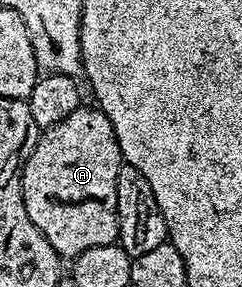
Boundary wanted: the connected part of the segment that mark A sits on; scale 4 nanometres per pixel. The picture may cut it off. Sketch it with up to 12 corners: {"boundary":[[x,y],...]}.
{"boundary":[[82,107],[21,172],[31,223],[62,258],[118,240],[123,158]]}

